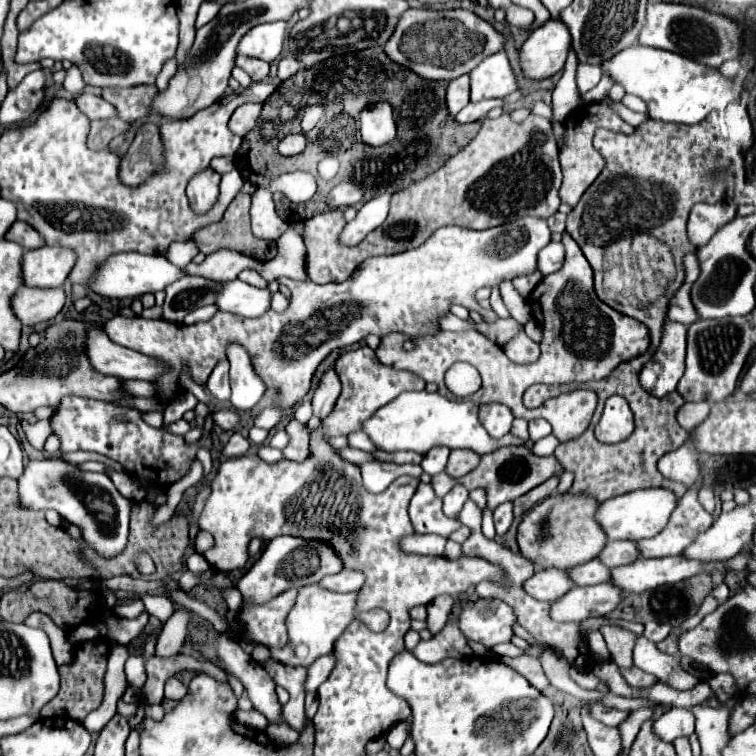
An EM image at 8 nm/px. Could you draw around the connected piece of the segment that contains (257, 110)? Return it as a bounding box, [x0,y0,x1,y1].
[229,103,263,137]

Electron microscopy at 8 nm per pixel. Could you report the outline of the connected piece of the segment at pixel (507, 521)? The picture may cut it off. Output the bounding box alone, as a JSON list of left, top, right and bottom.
[493,503,513,535]

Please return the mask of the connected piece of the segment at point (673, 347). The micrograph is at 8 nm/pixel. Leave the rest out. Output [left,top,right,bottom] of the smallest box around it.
[639,321,687,397]

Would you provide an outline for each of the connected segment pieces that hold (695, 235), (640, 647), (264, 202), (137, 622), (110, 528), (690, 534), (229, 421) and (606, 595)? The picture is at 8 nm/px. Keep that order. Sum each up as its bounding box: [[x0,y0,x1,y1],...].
[[689,199,737,247],[633,635,697,689],[251,187,289,239],[105,611,149,645],[17,459,131,559],[637,479,713,557],[212,409,239,430],[551,583,623,621]]

